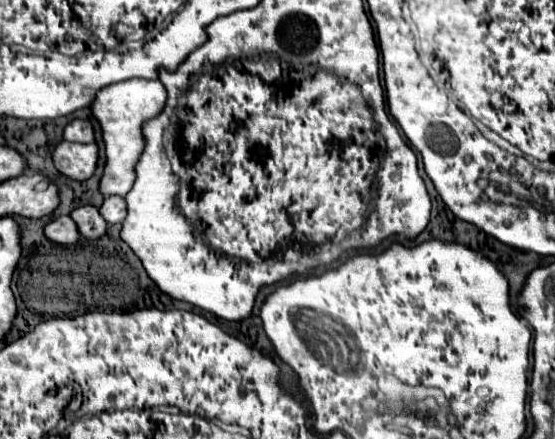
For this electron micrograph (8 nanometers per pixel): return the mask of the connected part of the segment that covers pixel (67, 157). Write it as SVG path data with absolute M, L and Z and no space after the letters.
M60 142L54 150L54 166L74 180L86 180L98 164L98 144Z

